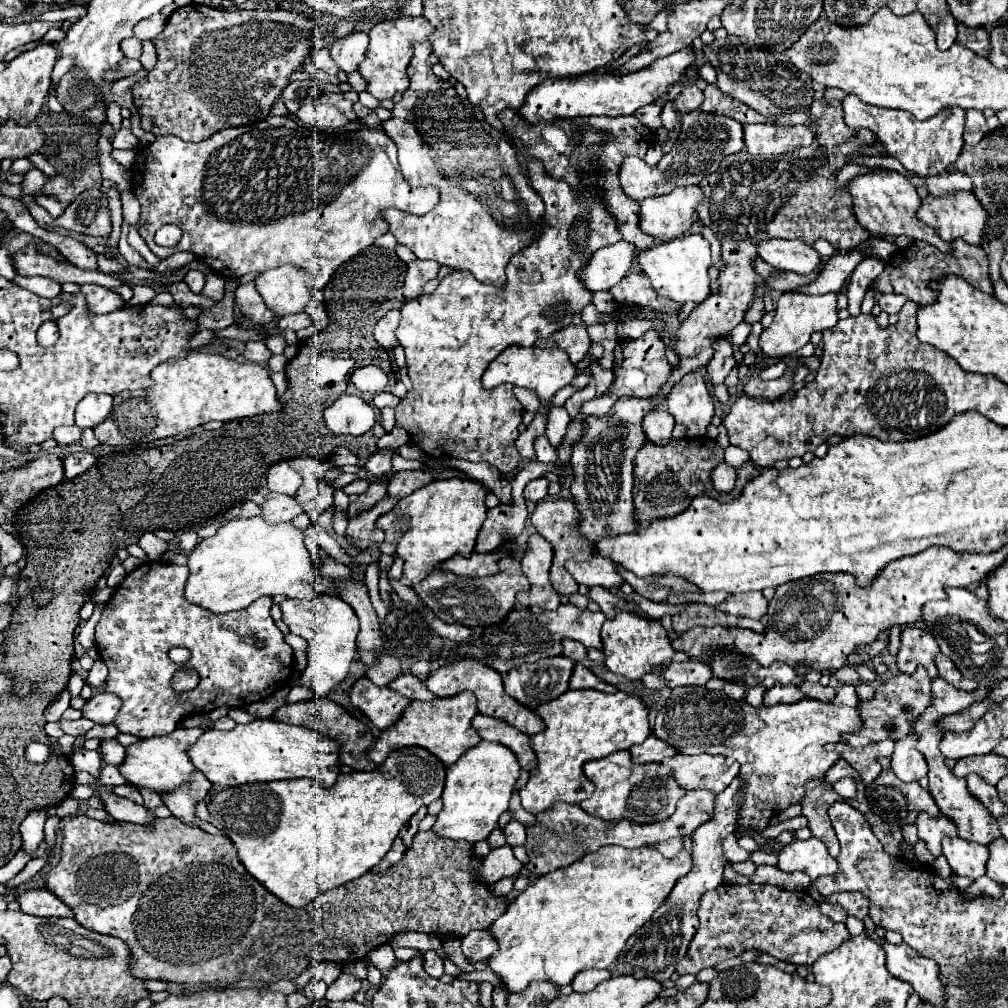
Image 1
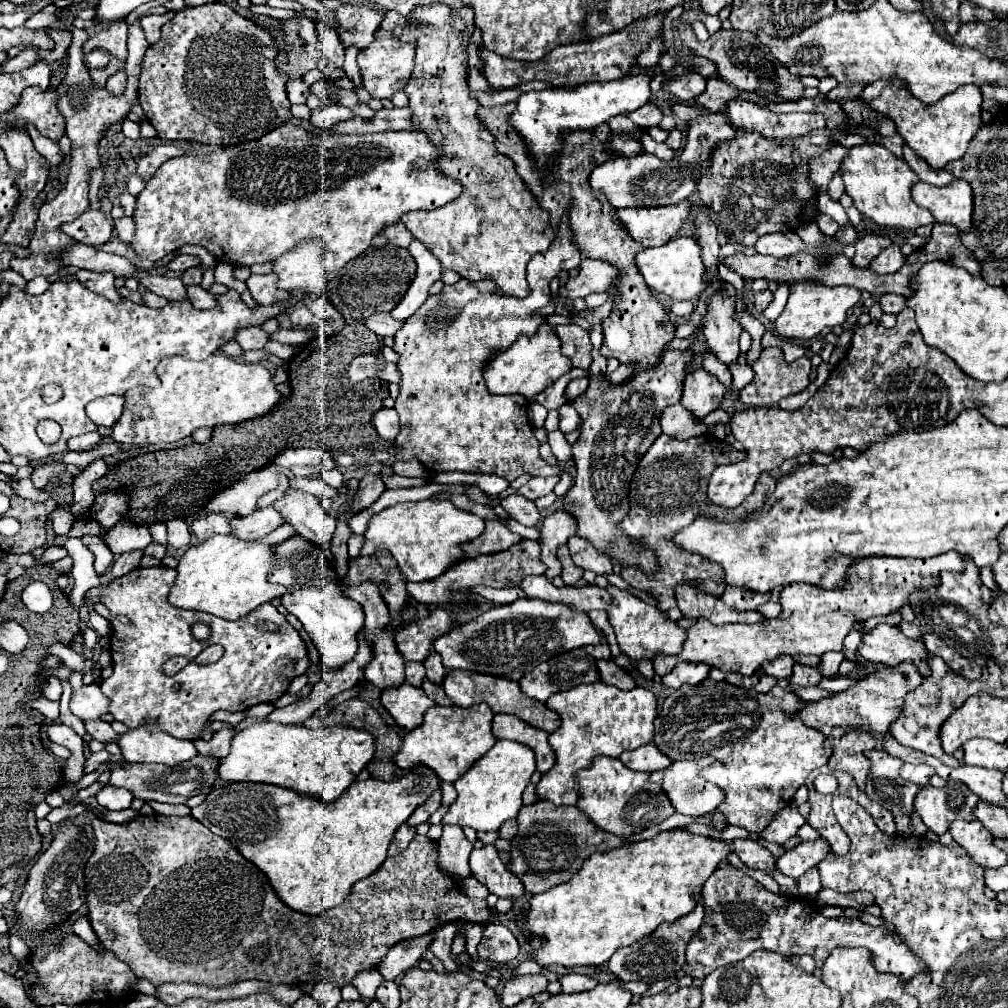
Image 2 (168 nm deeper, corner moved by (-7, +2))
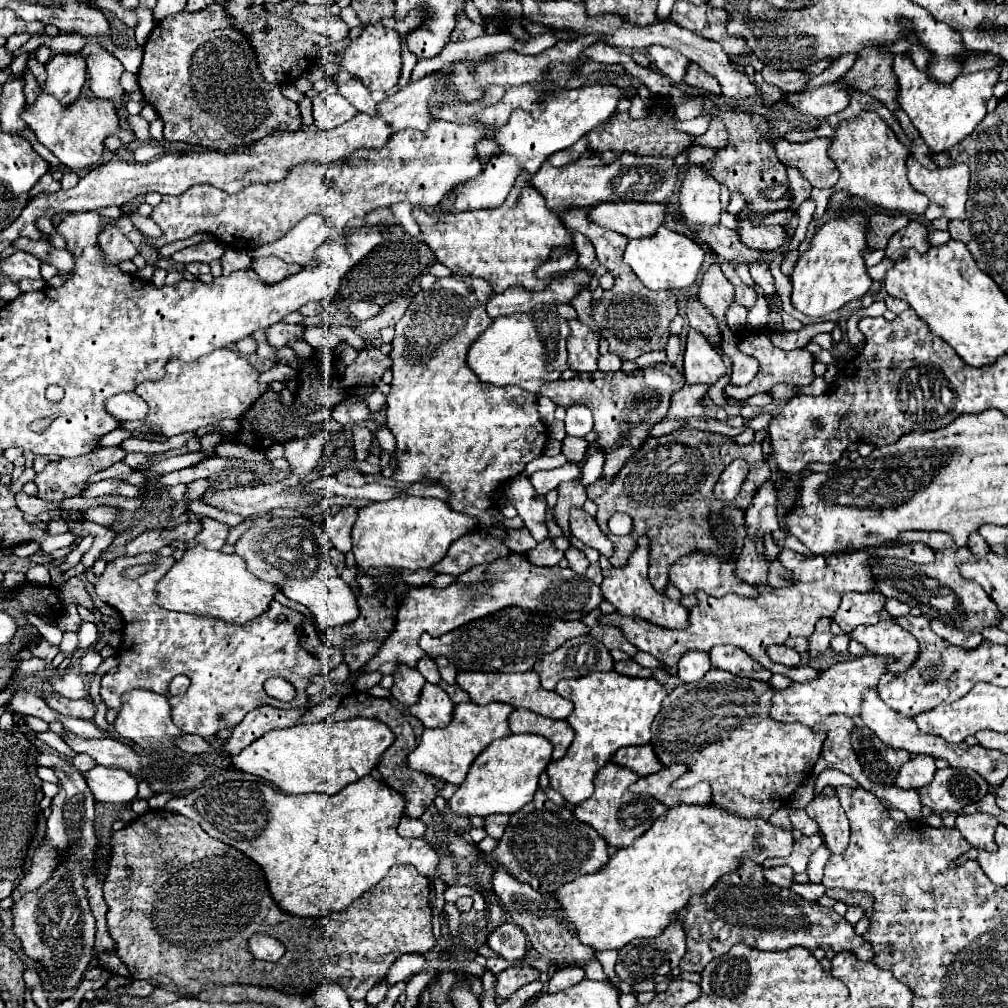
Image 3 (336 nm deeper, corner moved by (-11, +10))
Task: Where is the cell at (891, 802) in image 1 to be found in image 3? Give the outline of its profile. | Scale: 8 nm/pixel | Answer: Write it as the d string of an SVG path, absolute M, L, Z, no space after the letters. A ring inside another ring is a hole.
M856 726L856 730L850 732L850 742L852 742L856 756L860 758L860 764L864 766L866 776L872 782L890 786L898 774L898 770L890 770L890 768L892 766L898 768L910 760L910 754L906 750L894 748L894 752L890 752L890 746L884 744L866 726Z

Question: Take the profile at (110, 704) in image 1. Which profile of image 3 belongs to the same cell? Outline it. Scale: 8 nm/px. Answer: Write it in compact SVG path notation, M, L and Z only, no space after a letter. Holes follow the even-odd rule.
M70 668L66 674L62 674L60 678L56 676L48 676L46 682L54 688L54 692L66 696L66 698L88 698L88 688L86 688L86 682L84 678L74 670Z

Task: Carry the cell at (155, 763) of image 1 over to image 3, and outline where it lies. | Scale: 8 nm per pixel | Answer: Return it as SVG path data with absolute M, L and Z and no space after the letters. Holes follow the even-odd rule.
M130 690L122 696L122 704L118 708L118 718L114 720L114 728L120 738L144 748L144 750L170 750L174 748L174 738L182 732L172 726L170 720L170 706L162 694L148 692L148 690Z

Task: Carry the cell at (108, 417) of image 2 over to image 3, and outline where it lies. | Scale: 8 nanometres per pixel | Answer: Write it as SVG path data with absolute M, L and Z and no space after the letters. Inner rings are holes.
M124 392L124 394L108 398L106 410L120 422L122 420L144 420L148 414L146 402L136 392Z

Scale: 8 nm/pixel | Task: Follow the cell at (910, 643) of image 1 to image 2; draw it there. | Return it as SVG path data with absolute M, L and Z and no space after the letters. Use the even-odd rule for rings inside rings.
M880 624L872 632L866 632L858 652L864 660L884 666L898 666L906 660L912 660L916 666L924 666L924 676L930 674L924 642L916 638L906 638L898 630L898 626Z

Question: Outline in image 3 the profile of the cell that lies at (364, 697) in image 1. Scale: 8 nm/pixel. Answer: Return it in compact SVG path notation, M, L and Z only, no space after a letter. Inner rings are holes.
M426 682L418 704L410 706L408 710L418 720L422 720L426 728L444 728L444 726L448 726L452 722L454 704L438 684Z

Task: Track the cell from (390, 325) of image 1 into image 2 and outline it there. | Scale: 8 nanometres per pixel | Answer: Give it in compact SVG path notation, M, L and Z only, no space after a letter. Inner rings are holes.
M378 312L378 314L372 314L366 322L366 326L378 336L378 338L386 338L386 336L394 336L400 328L402 328L402 320L396 320L392 318L390 312Z

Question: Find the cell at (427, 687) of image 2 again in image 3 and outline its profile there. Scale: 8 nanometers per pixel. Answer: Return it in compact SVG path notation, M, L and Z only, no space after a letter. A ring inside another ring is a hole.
M442 682L440 686L448 692L448 696L452 698L452 702L454 702L454 704L460 704L460 702L468 702L468 700L470 700L468 692L466 692L466 690L462 690L460 686L450 686L450 684L446 684L446 682Z

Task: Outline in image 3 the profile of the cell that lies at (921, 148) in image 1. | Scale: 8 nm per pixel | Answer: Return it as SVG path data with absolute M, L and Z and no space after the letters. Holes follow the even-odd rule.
M908 54L894 56L894 72L898 76L898 102L900 108L910 116L912 124L924 138L930 150L942 152L962 142L986 116L986 102L992 98L992 90L998 82L998 72L978 70L972 74L960 74L950 84L934 82L926 72L920 72Z

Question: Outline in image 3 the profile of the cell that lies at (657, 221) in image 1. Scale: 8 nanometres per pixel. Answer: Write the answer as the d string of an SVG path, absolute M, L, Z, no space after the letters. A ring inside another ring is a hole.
M598 202L590 206L588 220L626 238L644 238L664 222L664 204L656 202Z

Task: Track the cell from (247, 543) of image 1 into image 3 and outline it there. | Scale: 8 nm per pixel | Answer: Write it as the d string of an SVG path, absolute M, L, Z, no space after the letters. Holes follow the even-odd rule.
M202 544L188 548L156 586L156 604L194 616L218 618L232 624L246 624L252 618L264 614L280 588L258 580L246 570L244 560L238 554L222 554L206 550Z

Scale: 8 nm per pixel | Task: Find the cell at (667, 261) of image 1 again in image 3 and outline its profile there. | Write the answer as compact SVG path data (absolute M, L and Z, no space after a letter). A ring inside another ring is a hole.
M660 226L656 234L648 238L630 240L624 252L624 262L650 290L680 290L690 288L696 282L696 276L704 262L704 250L692 238Z

